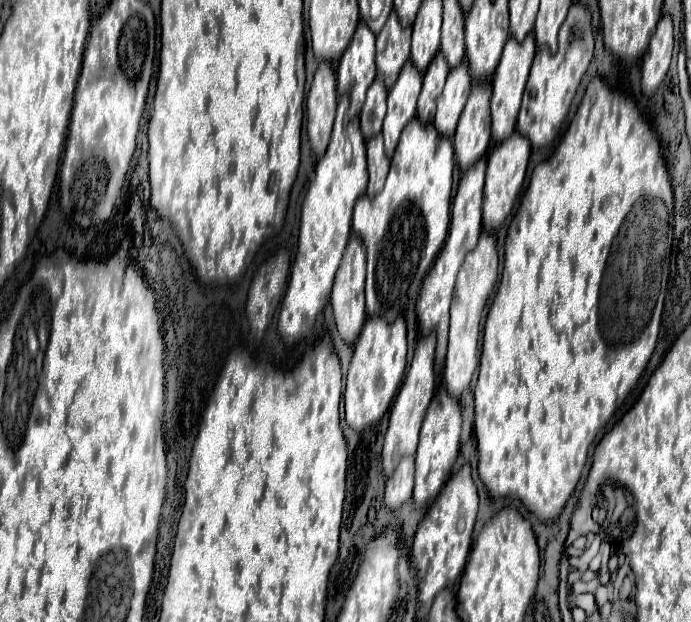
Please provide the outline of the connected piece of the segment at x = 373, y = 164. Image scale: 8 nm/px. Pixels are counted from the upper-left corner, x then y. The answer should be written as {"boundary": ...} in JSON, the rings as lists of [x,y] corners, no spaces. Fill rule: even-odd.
{"boundary":[[[376,135],[372,141],[368,141],[368,171],[370,171],[368,197],[374,197],[382,191],[388,169],[390,169],[390,159],[384,153],[382,135]]]}

